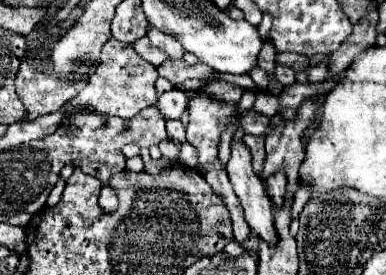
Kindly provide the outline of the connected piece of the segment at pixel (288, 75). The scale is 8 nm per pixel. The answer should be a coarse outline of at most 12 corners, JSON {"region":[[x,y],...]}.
{"region":[[280,65],[275,77],[283,86],[296,81],[295,72]]}

